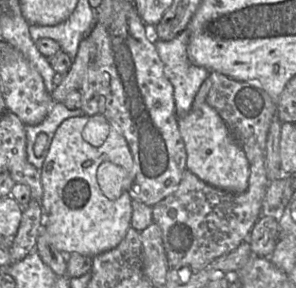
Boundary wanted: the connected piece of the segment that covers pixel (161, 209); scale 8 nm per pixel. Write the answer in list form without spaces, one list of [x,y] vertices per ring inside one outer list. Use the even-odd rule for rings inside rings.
[[[265,156],[256,158],[249,165],[249,171],[247,189],[242,193],[232,193],[210,186],[190,171],[185,170],[176,191],[153,206],[153,222],[162,231],[163,244],[170,269],[179,269],[184,266],[188,266],[192,270],[201,269],[216,258],[235,250],[240,243],[249,237],[251,229],[262,216],[262,206],[269,184]]]

